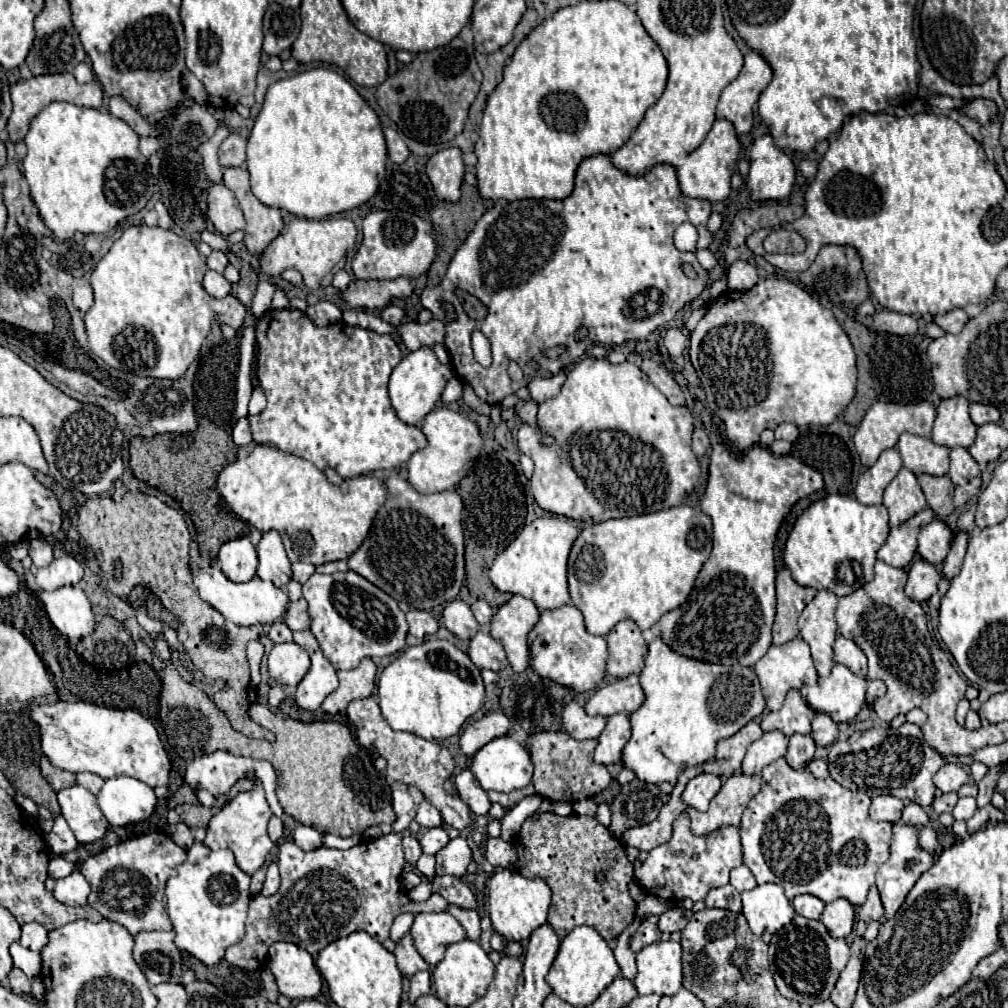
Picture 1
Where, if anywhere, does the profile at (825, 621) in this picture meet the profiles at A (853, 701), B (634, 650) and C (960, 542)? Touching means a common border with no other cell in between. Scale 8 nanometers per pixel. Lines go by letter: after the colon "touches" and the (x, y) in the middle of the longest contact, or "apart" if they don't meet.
A: touches (829, 673)
B: apart
C: apart

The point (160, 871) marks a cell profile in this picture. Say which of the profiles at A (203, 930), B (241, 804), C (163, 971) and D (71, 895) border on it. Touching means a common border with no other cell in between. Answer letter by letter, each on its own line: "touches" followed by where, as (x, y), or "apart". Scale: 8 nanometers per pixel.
A: touches (165, 889)
B: apart
C: touches (152, 930)
D: touches (87, 882)

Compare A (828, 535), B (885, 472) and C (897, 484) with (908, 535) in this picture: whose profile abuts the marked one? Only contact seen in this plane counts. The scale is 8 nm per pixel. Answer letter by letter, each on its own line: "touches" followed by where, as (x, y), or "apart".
A: touches (883, 543)
B: apart
C: touches (908, 519)

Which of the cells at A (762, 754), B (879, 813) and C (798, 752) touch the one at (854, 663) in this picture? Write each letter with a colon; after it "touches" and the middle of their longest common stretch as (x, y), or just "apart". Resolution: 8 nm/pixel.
A: apart
B: apart
C: apart

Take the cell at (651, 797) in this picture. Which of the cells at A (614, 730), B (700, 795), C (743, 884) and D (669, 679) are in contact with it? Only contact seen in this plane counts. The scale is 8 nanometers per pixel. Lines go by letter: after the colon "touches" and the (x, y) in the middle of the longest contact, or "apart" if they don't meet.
A: apart
B: apart
C: apart
D: touches (646, 781)

